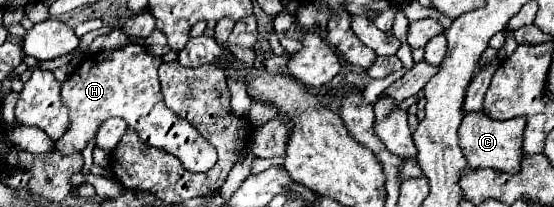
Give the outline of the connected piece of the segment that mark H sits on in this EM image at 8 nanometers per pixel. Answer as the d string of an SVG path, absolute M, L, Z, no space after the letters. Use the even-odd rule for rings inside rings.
M129 43L117 51L101 51L87 53L69 79L61 85L63 103L69 109L69 129L61 139L57 139L57 149L63 155L71 155L81 151L95 135L103 121L111 117L121 117L133 129L143 143L165 149L179 157L179 161L189 171L207 171L217 161L217 153L207 139L189 125L189 121L177 117L171 109L167 109L157 69L161 65L161 57L151 55L143 45Z

